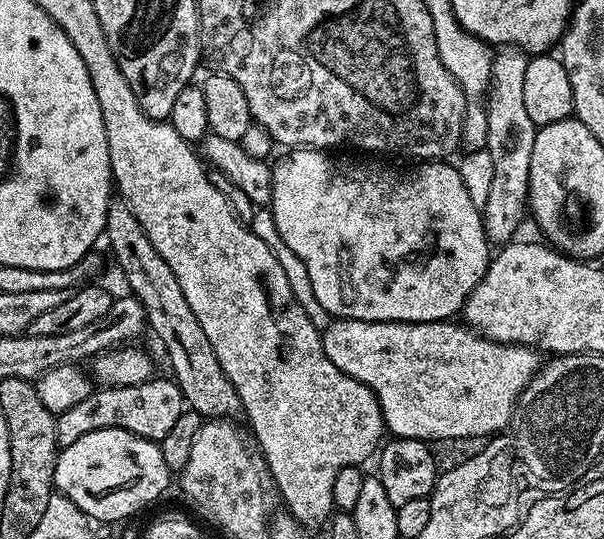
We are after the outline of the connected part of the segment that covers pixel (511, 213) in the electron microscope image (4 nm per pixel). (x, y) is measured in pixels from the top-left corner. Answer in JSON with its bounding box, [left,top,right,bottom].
[481,45,536,245]

